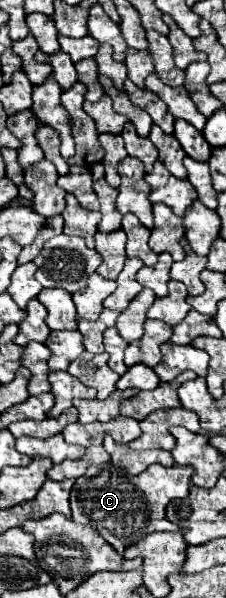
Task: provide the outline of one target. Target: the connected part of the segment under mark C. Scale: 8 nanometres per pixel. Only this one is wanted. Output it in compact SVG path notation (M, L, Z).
M107 463L103 467L89 467L87 473L75 479L71 489L71 515L75 523L95 527L107 543L115 547L117 553L123 553L125 547L137 543L143 535L155 531L179 531L175 523L167 521L165 509L171 499L189 495L191 487L191 467L163 467L151 465L139 475L129 475L127 471Z

